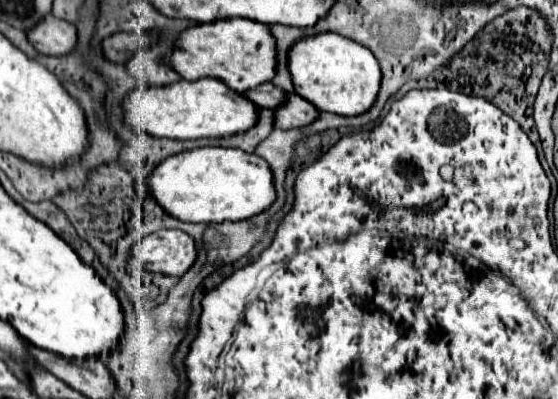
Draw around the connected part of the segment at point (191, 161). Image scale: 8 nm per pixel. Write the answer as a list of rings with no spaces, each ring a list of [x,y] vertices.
[[[198,147],[172,155],[152,169],[146,187],[166,213],[190,223],[242,221],[262,213],[276,199],[268,163],[254,153],[226,147]]]

